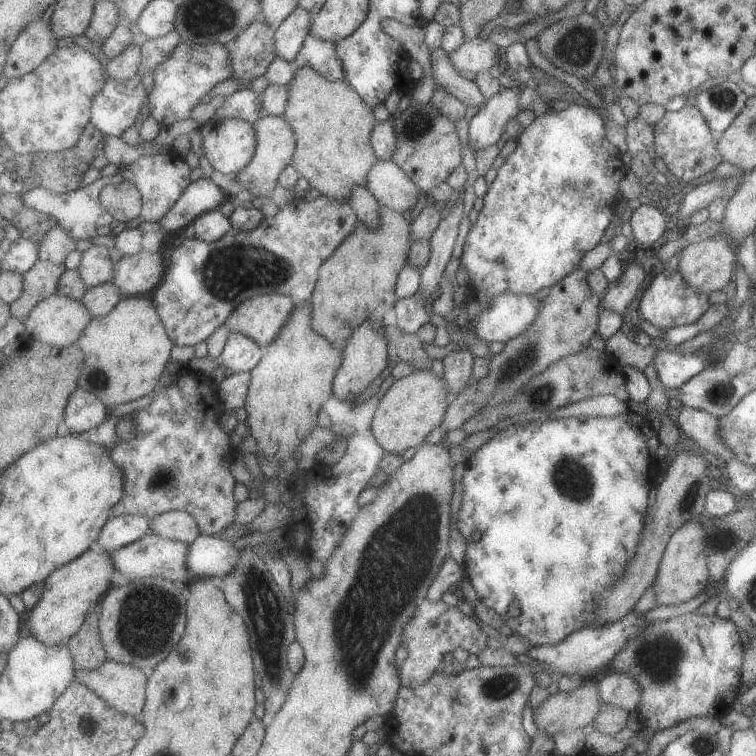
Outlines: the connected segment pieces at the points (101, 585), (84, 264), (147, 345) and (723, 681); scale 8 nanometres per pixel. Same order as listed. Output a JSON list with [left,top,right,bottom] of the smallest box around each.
[[26,550,116,646],[78,246,117,289],[79,295,176,409],[608,611,743,731]]

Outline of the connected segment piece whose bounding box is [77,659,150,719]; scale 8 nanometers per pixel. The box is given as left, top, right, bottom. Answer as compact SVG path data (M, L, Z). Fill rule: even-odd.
M113 659L100 669L77 670L80 683L92 687L119 712L142 719L149 701L149 678L144 670Z

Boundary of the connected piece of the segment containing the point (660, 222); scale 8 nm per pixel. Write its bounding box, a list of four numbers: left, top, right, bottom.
[626,205,672,246]

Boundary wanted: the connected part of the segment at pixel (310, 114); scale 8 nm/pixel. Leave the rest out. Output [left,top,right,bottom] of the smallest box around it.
[285,66,378,203]

